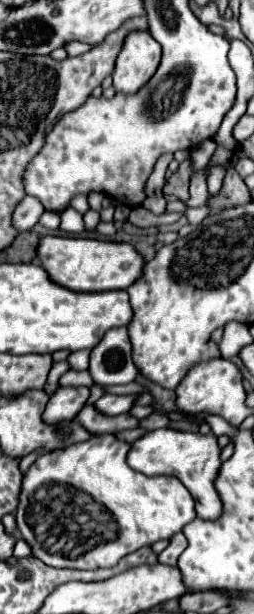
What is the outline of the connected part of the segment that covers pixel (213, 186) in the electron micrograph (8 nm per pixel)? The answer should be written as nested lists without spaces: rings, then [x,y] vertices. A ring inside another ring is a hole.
[[[216,167],[216,169],[212,169],[212,173],[208,175],[208,191],[210,191],[210,195],[218,193],[218,187],[222,187],[222,177],[224,177],[224,173],[226,173],[224,167]]]

